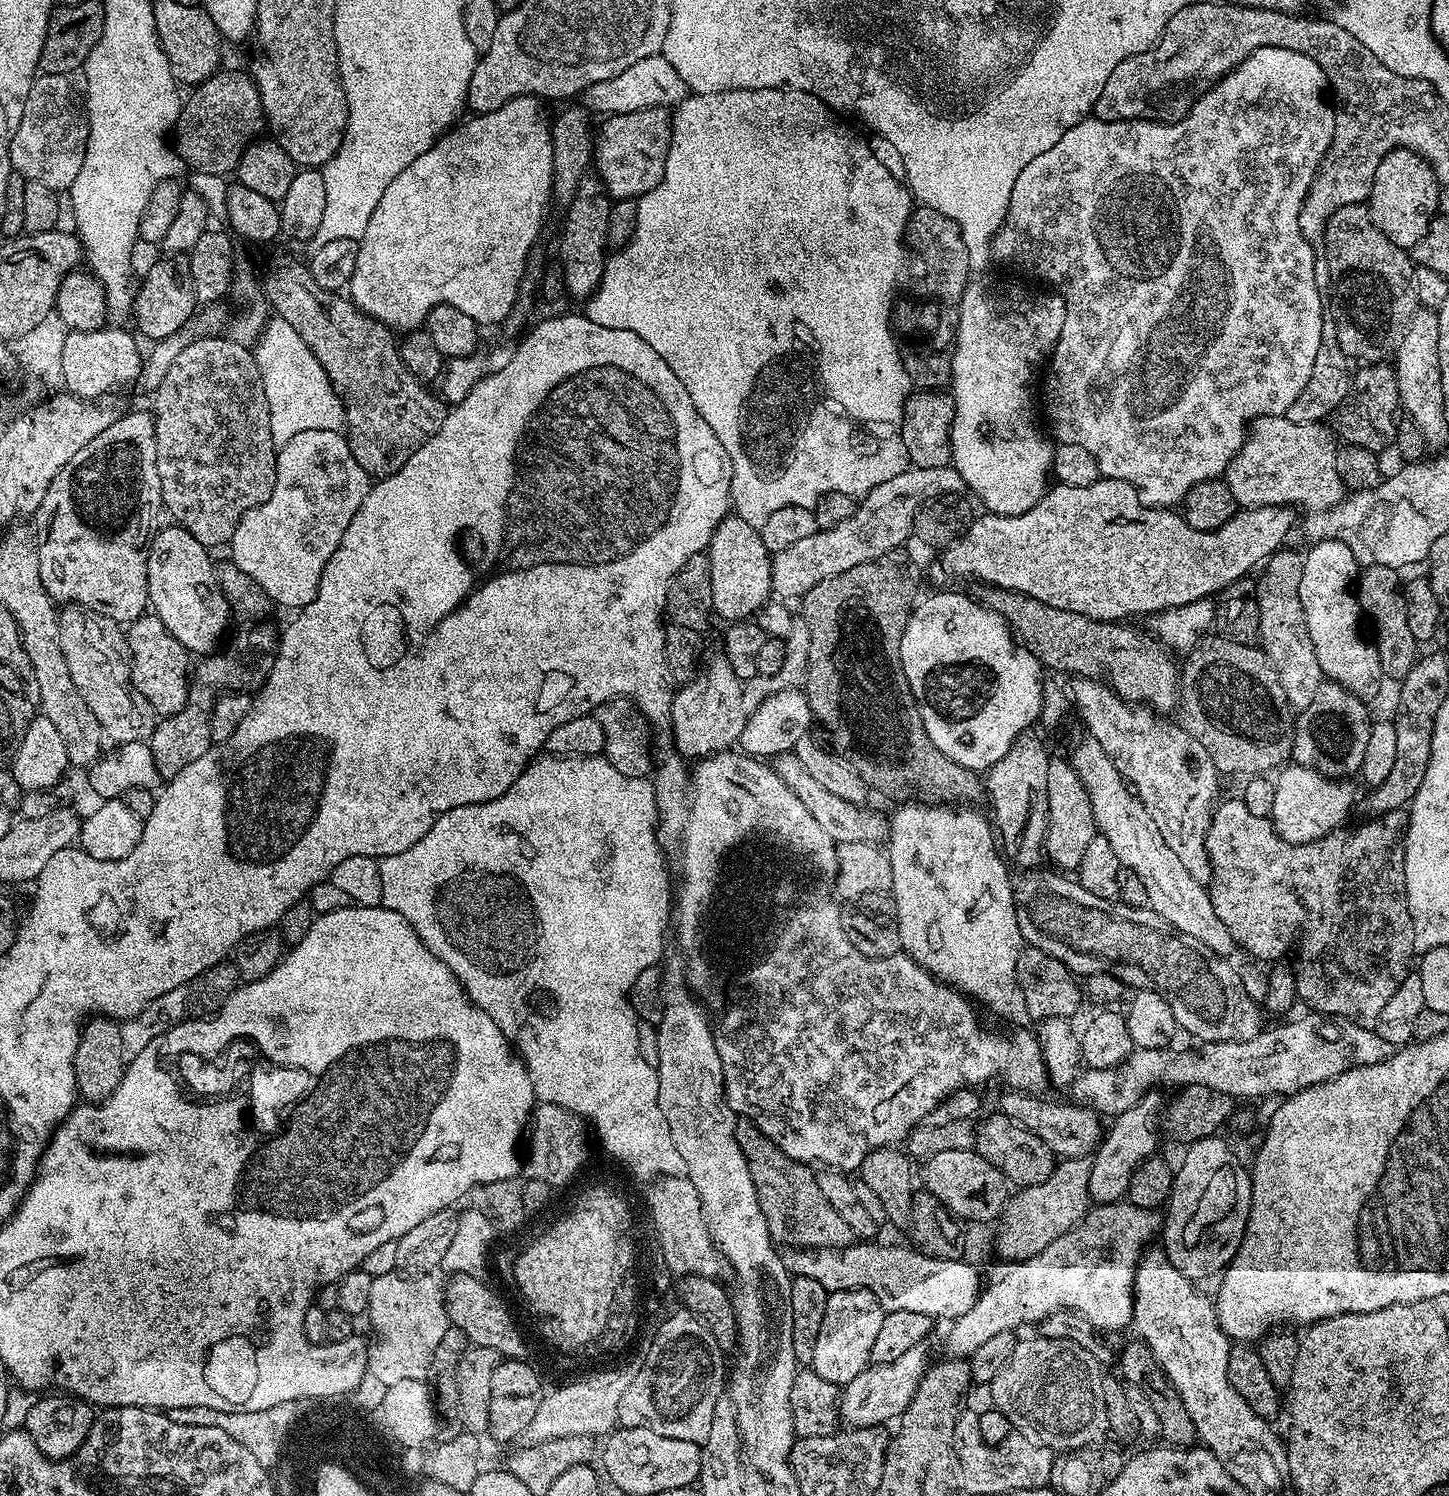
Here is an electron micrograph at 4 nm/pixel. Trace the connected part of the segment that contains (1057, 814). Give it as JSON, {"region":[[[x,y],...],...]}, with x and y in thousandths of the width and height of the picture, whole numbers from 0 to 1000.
{"region":[[[724,507],[722,515],[722,531],[723,531],[723,557],[720,558],[720,569],[723,574],[727,575],[729,578],[727,578],[732,582],[737,582],[734,580],[745,581],[747,571],[749,571],[749,566],[752,566],[752,560],[755,560],[758,557],[758,554],[752,539],[752,533],[749,531],[749,525],[747,525],[744,517],[736,507]]]}

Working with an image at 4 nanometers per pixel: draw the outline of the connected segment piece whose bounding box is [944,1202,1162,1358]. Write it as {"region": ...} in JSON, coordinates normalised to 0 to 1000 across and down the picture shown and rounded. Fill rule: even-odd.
{"region":[[[778,803],[769,805],[757,805],[752,807],[751,810],[741,820],[736,822],[733,828],[727,828],[719,838],[698,846],[696,850],[693,850],[685,859],[680,860],[674,870],[667,878],[656,883],[654,894],[651,898],[654,900],[654,906],[657,908],[669,908],[675,900],[678,900],[686,892],[701,890],[706,885],[714,886],[729,876],[740,875],[751,882],[757,889],[763,888],[770,890],[772,888],[781,885],[781,877],[784,867],[784,847],[791,835],[798,828],[802,821],[802,813],[798,808],[783,806]]]}

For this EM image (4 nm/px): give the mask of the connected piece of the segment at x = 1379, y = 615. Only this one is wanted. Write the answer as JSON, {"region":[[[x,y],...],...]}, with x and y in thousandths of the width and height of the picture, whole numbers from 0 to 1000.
{"region":[[[948,377],[942,379],[938,383],[937,390],[934,393],[936,400],[939,402],[939,410],[950,416],[948,430],[951,434],[951,443],[954,445],[955,455],[958,456],[969,455],[979,439],[977,427],[976,424],[973,424],[973,418],[970,418],[970,402],[966,385],[967,383],[963,380]]]}

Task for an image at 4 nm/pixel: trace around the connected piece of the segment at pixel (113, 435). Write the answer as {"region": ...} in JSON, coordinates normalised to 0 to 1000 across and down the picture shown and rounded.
{"region":[[[86,275],[79,282],[65,295],[59,295],[40,317],[37,317],[37,322],[32,328],[32,333],[29,333],[28,340],[23,344],[23,355],[26,362],[26,381],[29,381],[29,392],[36,398],[36,400],[42,404],[57,405],[62,409],[67,409],[68,412],[75,412],[84,418],[88,418],[91,415],[100,411],[103,408],[102,403],[102,370],[104,362],[106,358],[105,347],[110,342],[114,342],[113,334],[112,333],[112,320],[109,320],[109,306],[108,305],[108,279],[104,275],[102,275],[88,275]]]}

